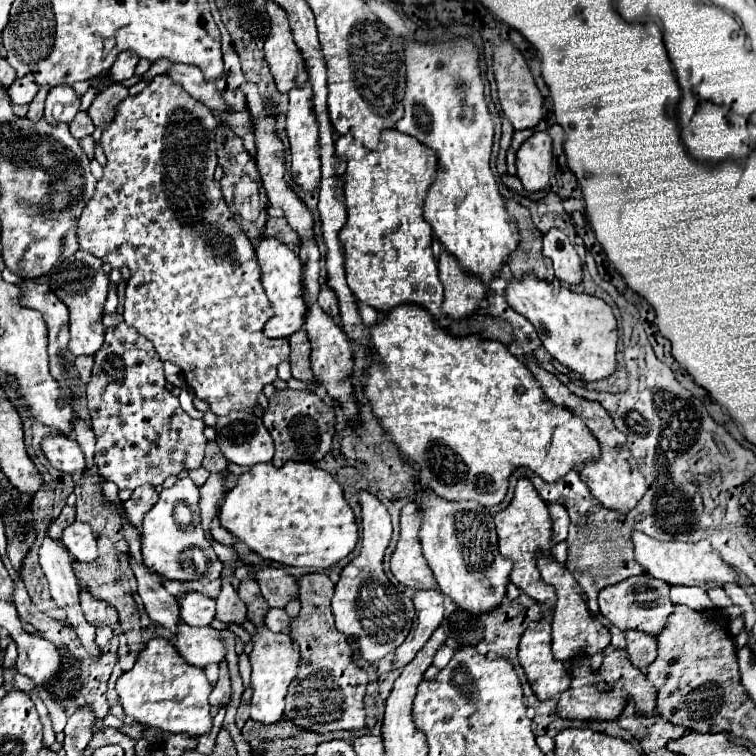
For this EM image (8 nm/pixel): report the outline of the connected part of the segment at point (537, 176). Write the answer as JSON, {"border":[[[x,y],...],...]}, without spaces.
{"border":[[[547,131],[533,133],[517,151],[517,177],[527,191],[541,191],[551,177],[551,137]]]}

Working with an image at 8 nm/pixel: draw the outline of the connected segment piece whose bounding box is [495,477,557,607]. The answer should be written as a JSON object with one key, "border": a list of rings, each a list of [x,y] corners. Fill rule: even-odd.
{"border":[[[519,477],[517,485],[515,485],[515,493],[511,503],[495,513],[495,529],[497,529],[497,537],[499,537],[499,553],[505,559],[513,561],[513,571],[509,575],[511,583],[517,585],[521,591],[525,591],[529,597],[533,597],[535,601],[547,603],[553,607],[553,603],[557,601],[555,589],[543,581],[541,573],[537,571],[535,565],[535,551],[547,551],[551,547],[551,517],[547,513],[547,505],[545,501],[537,495],[533,483],[527,477]]]}

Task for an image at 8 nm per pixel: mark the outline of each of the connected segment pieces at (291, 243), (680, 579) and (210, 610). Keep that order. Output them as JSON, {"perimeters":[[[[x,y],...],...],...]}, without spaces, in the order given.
{"perimeters":[[[[275,217],[275,219],[267,219],[265,227],[263,227],[263,237],[277,237],[281,243],[285,243],[287,247],[297,249],[299,247],[299,239],[297,235],[291,233],[293,229],[287,227],[283,217]]],[[[631,531],[635,561],[645,569],[645,573],[663,579],[671,585],[701,585],[701,587],[717,587],[725,583],[735,583],[735,571],[721,561],[721,557],[711,549],[709,541],[657,541],[641,531]]],[[[187,591],[175,597],[177,605],[179,605],[179,617],[183,623],[187,625],[197,625],[197,627],[205,627],[215,619],[215,601],[195,593],[195,591]]]]}

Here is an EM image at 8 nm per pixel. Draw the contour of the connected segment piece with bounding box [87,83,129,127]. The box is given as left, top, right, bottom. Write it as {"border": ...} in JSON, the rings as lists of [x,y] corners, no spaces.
{"border":[[[113,83],[109,85],[107,89],[101,91],[101,95],[97,95],[87,111],[87,115],[93,119],[95,125],[103,127],[111,117],[113,117],[113,111],[117,107],[119,101],[123,101],[125,97],[129,95],[129,89],[121,83]]]}

